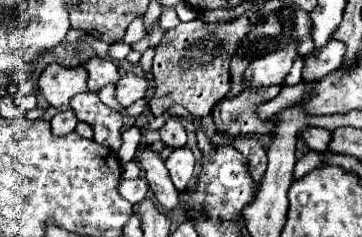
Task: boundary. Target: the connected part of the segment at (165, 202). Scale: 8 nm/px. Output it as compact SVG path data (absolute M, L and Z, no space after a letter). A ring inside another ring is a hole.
M144 145L142 149L138 149L138 159L142 163L142 167L146 169L146 181L148 187L154 195L154 199L158 201L158 205L164 211L172 211L178 205L178 191L174 187L174 183L170 183L170 175L166 171L164 161L158 157L158 153L150 151L148 145Z

